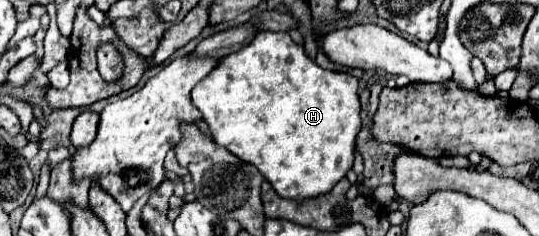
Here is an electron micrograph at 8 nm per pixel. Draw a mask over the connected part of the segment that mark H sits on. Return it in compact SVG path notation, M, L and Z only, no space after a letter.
M257 31L239 53L223 57L191 95L215 143L255 165L281 197L303 201L327 193L353 165L355 137L361 129L357 77L319 67L287 31Z

